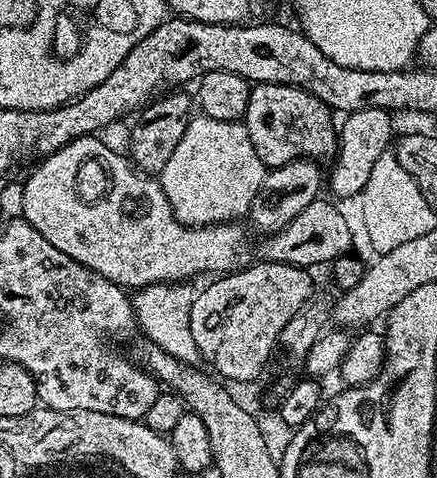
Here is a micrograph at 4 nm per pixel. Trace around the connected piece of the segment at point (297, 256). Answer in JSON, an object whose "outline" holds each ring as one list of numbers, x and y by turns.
{"outline":[[319,199,308,203,292,223,288,223,277,233,271,233,265,238,266,253,265,260,279,261,285,265,297,265,299,267,311,267,318,265,321,261,341,259,351,252,350,244,354,237,350,234,350,225,346,217,334,205,329,205,325,199]]}

